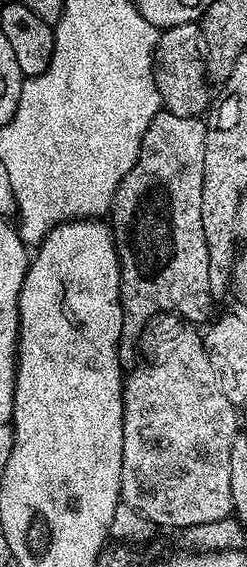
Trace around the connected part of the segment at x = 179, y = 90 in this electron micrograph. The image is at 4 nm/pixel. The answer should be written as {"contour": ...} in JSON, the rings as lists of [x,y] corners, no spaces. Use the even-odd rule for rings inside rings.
{"contour":[[[197,22],[170,26],[160,31],[157,51],[153,54],[153,79],[159,88],[161,105],[168,113],[201,118],[210,109],[211,83],[205,72],[201,27]]]}

